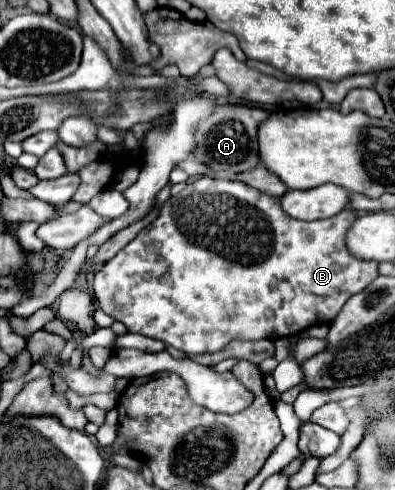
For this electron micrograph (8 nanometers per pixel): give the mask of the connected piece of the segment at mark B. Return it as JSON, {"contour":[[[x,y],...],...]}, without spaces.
{"contour":[[[199,177],[197,181],[189,183],[187,189],[183,189],[177,197],[171,197],[169,201],[165,201],[165,205],[161,207],[159,217],[147,225],[143,231],[139,231],[139,235],[127,243],[111,261],[107,261],[97,273],[95,273],[95,297],[99,307],[111,315],[113,319],[121,321],[123,325],[127,325],[127,329],[131,333],[141,333],[145,337],[151,339],[159,339],[165,341],[167,345],[173,345],[175,349],[181,349],[189,355],[197,355],[197,353],[215,353],[221,351],[223,347],[227,347],[231,341],[235,339],[275,339],[275,337],[291,337],[291,335],[299,335],[301,331],[309,329],[311,325],[321,325],[321,323],[331,323],[335,319],[335,315],[341,311],[343,303],[363,291],[377,275],[377,261],[365,261],[359,259],[355,255],[349,253],[347,245],[345,245],[345,235],[349,231],[349,227],[353,225],[353,221],[357,219],[357,213],[353,209],[341,211],[339,215],[331,217],[331,219],[319,219],[319,221],[299,221],[289,217],[283,209],[281,209],[281,201],[265,195],[261,191],[255,191],[253,187],[247,187],[241,181],[229,181],[229,179],[219,179],[219,177]]]}

